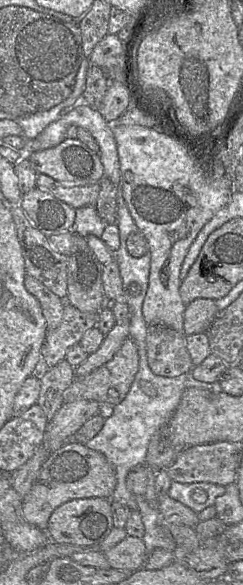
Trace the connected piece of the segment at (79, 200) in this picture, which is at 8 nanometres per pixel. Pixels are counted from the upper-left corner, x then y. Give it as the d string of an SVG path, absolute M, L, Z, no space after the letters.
M41 173L37 174L36 183L39 188L48 191L58 200L75 209L88 205L94 206L100 191L99 183L84 186L66 186Z

